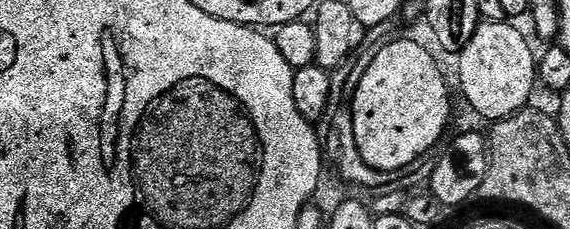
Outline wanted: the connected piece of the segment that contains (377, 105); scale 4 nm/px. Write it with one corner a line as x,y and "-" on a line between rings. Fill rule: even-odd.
401,38
398,42
387,43
381,51
376,51
371,68
365,70
351,95
355,144
363,160
377,170
399,171
405,165
423,159
424,154
445,134
445,125
449,122
448,85
450,83
424,51
420,41

